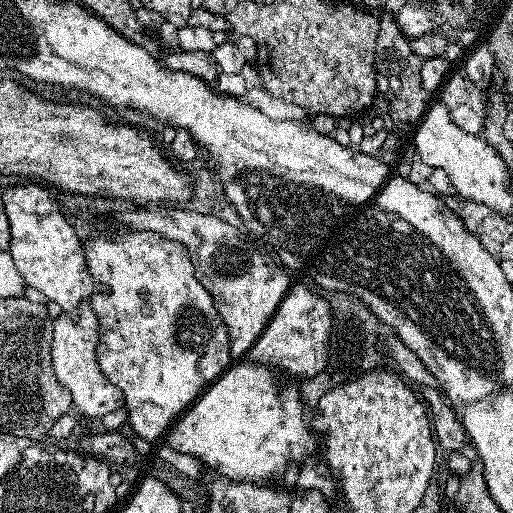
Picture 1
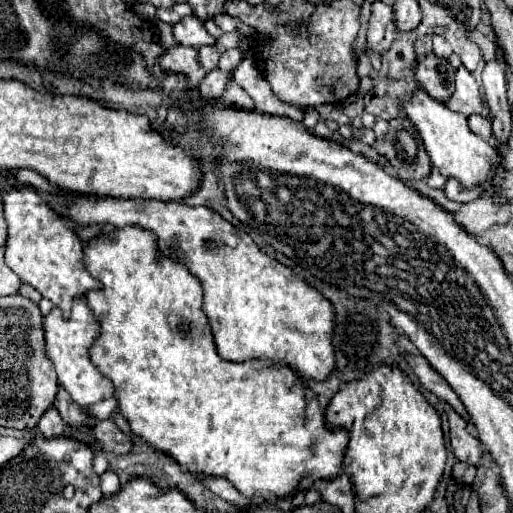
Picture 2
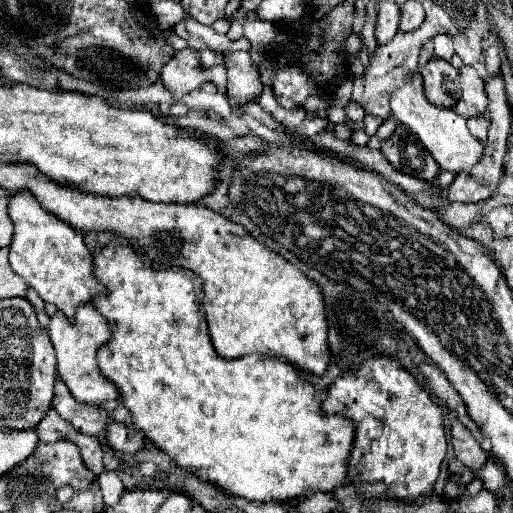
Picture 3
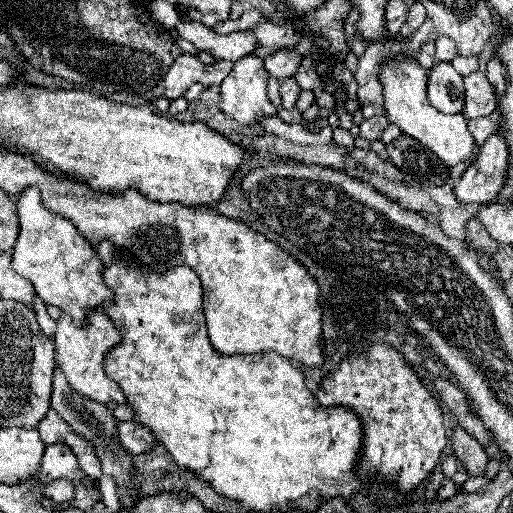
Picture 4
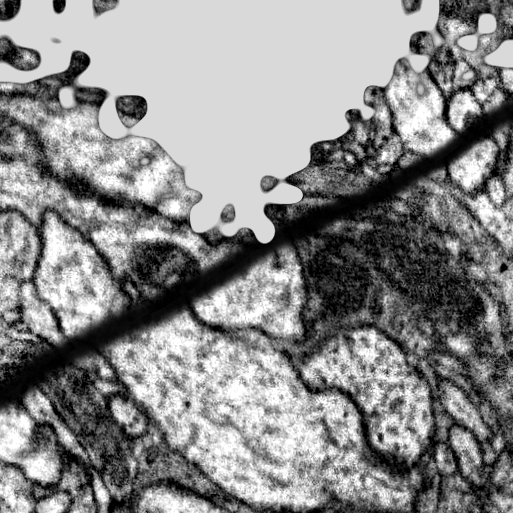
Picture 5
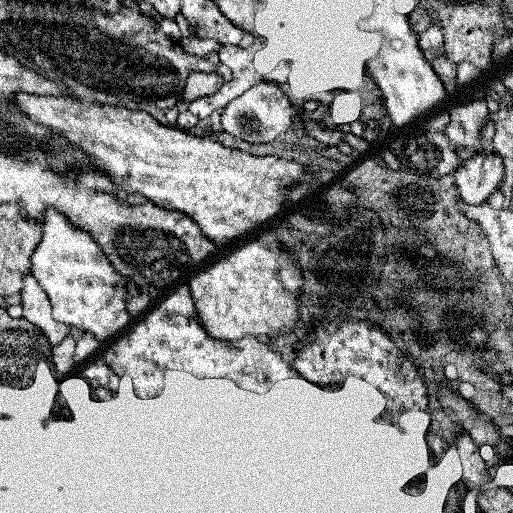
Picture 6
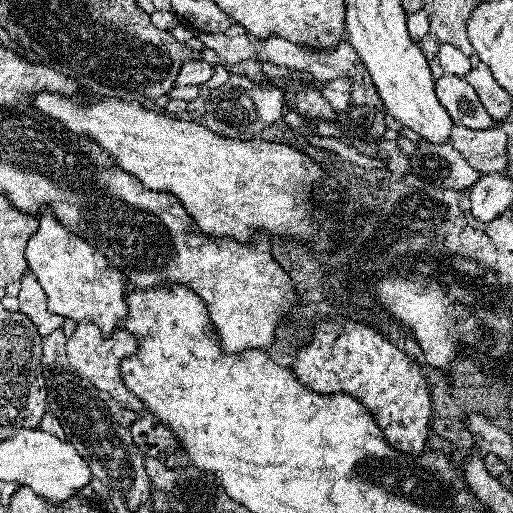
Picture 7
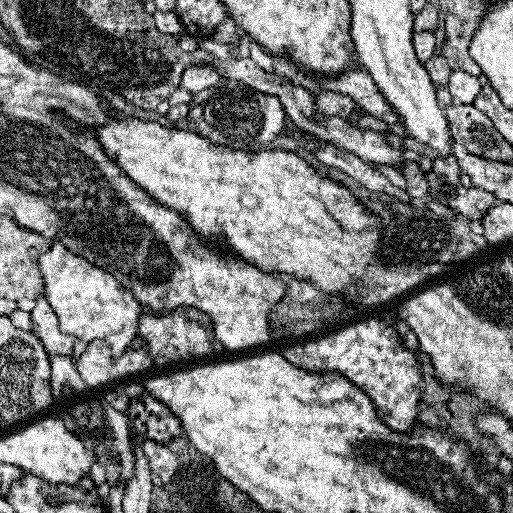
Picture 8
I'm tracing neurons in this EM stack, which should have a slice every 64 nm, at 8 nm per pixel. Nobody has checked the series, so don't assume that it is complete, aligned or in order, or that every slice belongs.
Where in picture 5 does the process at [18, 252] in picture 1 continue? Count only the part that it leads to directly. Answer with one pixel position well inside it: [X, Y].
[90, 305]

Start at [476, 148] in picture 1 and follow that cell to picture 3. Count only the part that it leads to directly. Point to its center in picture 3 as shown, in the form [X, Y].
[447, 135]

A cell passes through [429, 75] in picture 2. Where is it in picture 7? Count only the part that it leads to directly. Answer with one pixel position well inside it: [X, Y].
[461, 101]

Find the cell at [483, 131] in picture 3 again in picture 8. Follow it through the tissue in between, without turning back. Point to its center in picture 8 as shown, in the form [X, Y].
[506, 182]

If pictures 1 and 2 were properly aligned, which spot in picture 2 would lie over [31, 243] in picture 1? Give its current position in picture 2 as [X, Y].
[23, 237]

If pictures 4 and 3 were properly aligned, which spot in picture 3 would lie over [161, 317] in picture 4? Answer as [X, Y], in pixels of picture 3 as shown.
[161, 317]

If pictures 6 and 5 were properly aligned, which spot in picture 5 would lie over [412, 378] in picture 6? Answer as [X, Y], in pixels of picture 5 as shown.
[415, 380]

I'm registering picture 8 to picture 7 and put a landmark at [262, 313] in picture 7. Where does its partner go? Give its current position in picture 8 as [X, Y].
[270, 332]

